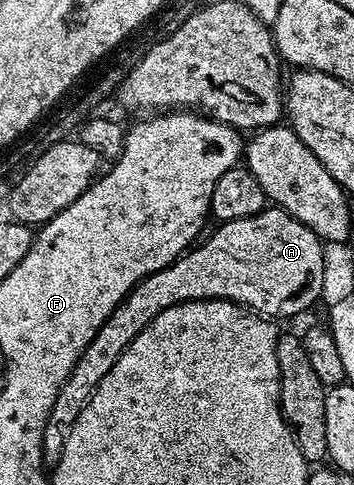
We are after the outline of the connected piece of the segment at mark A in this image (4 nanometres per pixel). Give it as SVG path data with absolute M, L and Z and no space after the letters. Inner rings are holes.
M270 205L255 216L222 222L216 228L218 230L209 239L206 237L167 268L138 282L131 293L113 309L111 316L107 316L99 332L95 332L91 344L83 348L79 360L75 360L75 368L71 368L71 376L63 380L59 388L59 396L55 396L55 404L51 404L51 412L43 428L41 456L46 467L56 467L63 452L63 444L71 432L71 424L75 424L79 412L83 412L87 400L95 392L103 376L107 376L107 372L115 368L115 360L119 360L119 356L128 348L131 340L135 340L135 336L139 336L139 332L143 332L143 328L150 326L167 308L190 300L224 300L236 302L237 305L244 306L245 309L270 320L278 320L277 318L293 318L296 314L303 313L308 306L316 304L317 297L325 286L327 272L323 268L322 240L315 232L311 232L311 228L307 228L307 224L299 224L299 220L292 218L280 206Z

